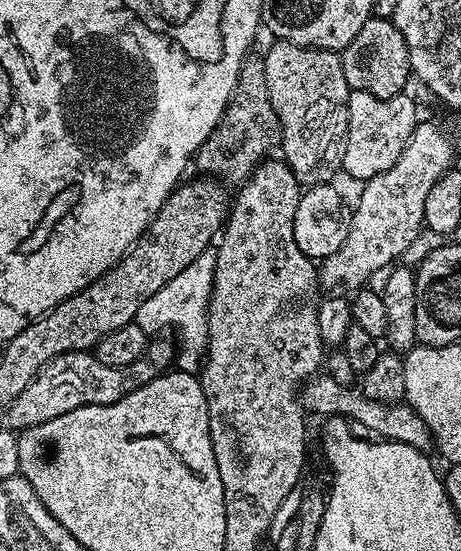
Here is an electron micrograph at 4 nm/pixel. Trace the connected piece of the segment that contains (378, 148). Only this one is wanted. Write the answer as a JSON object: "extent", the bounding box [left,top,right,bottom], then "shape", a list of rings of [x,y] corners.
{"extent":[342,92,416,178],"shape":[[[351,92],[347,98],[347,142],[343,146],[342,171],[370,178],[389,170],[401,158],[401,150],[405,150],[416,123],[415,104],[407,94],[382,100],[368,92]]]}

